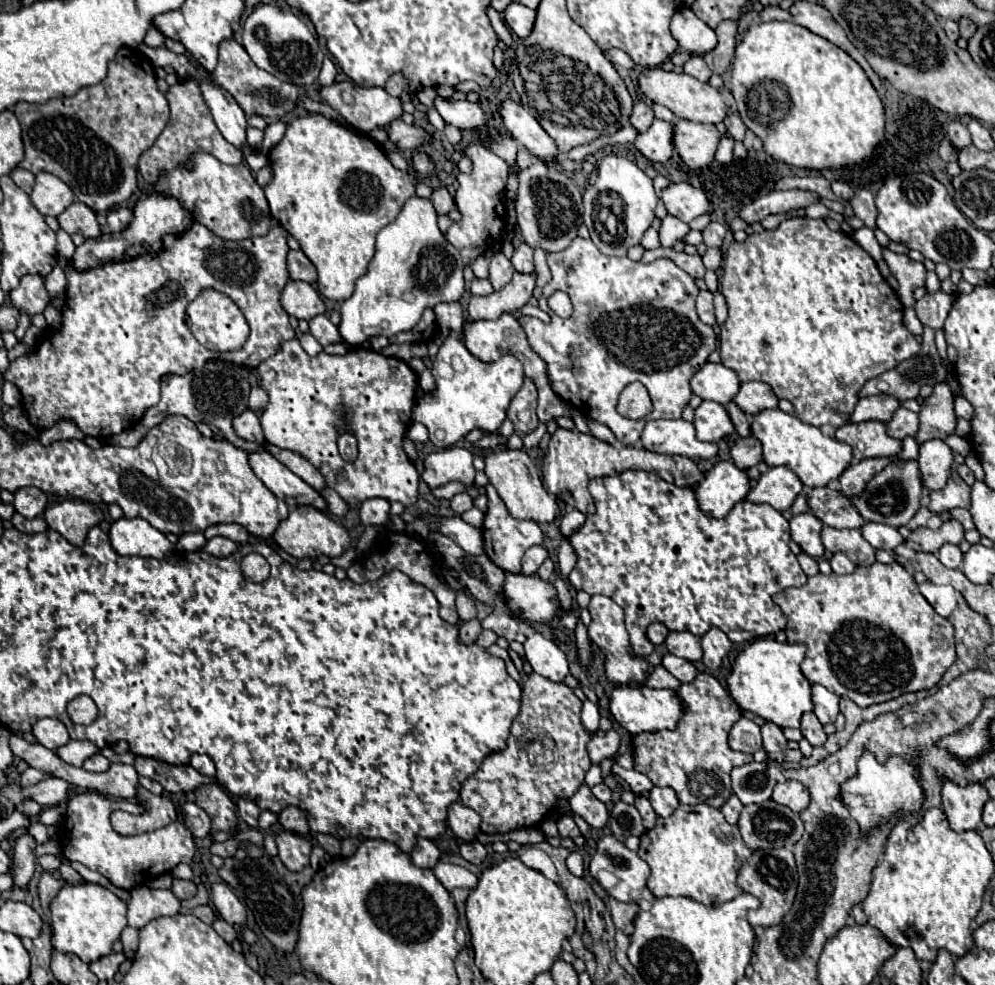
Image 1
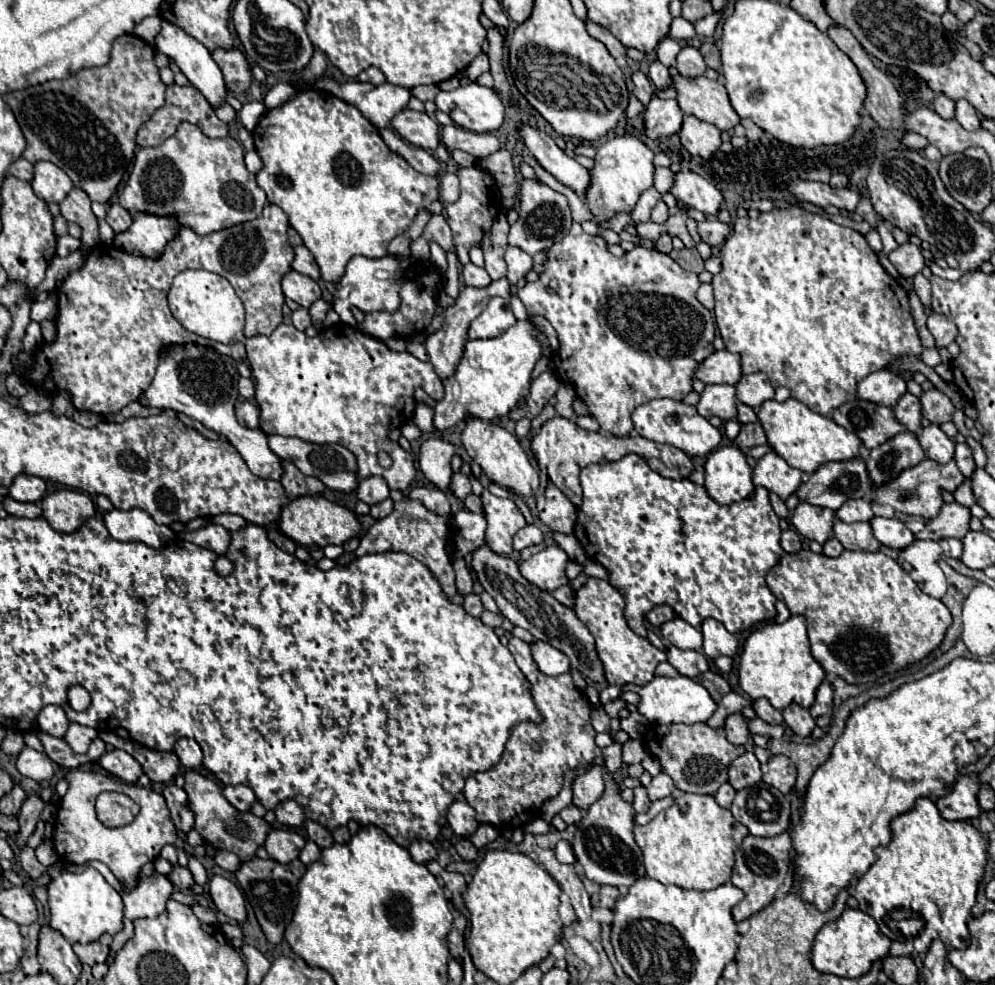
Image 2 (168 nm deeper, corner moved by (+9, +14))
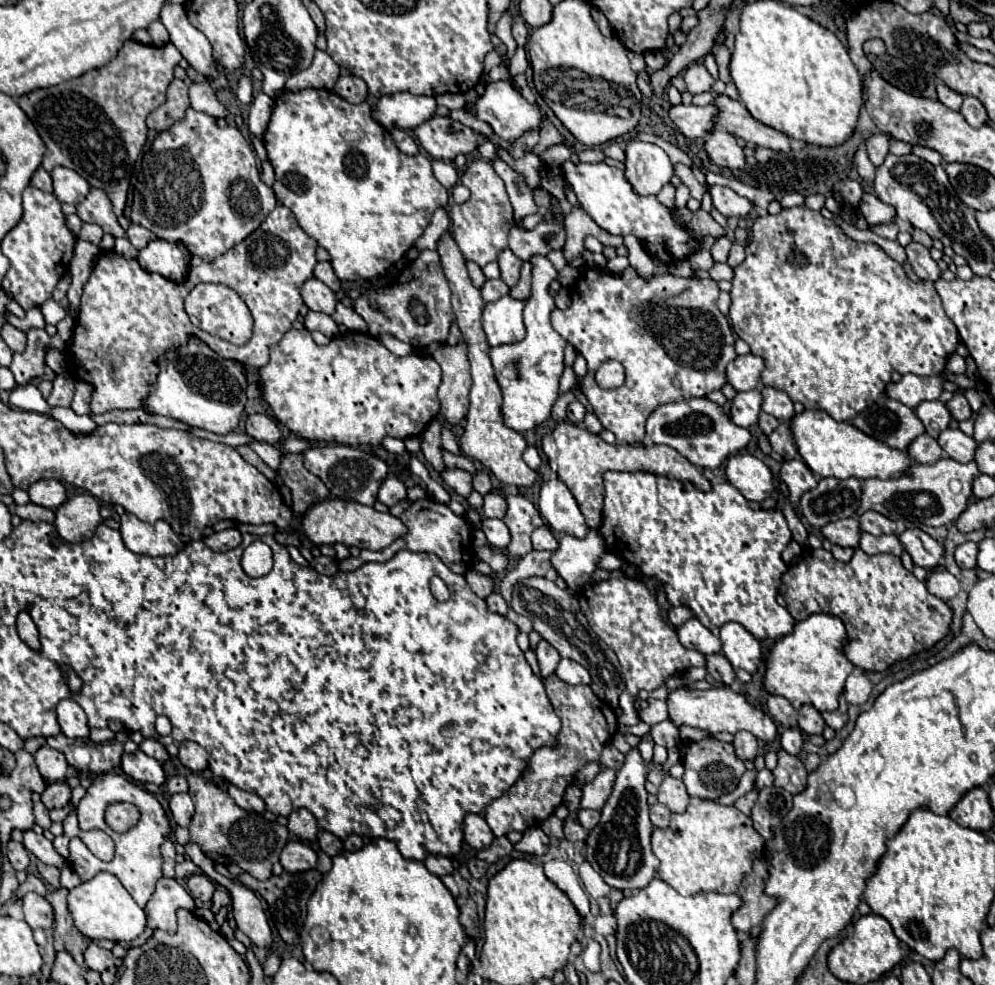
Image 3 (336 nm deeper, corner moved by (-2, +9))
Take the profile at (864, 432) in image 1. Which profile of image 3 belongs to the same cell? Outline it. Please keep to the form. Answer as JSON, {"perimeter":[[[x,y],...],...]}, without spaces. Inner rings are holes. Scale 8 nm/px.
{"perimeter":[[[880,398],[876,404],[862,410],[852,418],[852,424],[894,450],[906,450],[916,436],[924,434],[924,426],[914,410],[890,398]]]}

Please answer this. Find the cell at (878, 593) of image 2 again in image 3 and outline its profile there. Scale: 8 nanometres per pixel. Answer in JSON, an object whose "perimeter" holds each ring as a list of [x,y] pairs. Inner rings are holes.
{"perimeter":[[[824,548],[812,550],[804,558],[800,558],[796,566],[788,568],[788,572],[782,576],[782,584],[778,592],[784,596],[788,604],[788,612],[792,614],[794,620],[808,618],[808,614],[814,614],[814,612],[842,618],[848,632],[848,644],[846,648],[842,648],[842,652],[856,668],[864,672],[884,672],[894,662],[932,648],[950,632],[950,624],[952,624],[950,606],[944,600],[932,596],[926,590],[924,582],[916,580],[914,574],[908,572],[902,566],[900,558],[894,554],[868,556],[860,548],[856,548],[852,560],[844,564],[844,562],[838,562]]]}

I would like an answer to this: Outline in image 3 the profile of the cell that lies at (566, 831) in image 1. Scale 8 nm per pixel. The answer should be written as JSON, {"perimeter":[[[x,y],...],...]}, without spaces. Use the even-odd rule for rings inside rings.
{"perimeter":[[[582,808],[582,810],[576,814],[576,818],[578,818],[578,822],[580,822],[586,830],[592,830],[592,828],[596,826],[596,822],[600,820],[600,812],[598,812],[598,810],[586,810],[586,808]]]}

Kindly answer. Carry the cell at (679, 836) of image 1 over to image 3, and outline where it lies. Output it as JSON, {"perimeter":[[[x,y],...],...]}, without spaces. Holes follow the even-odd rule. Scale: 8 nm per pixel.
{"perimeter":[[[692,800],[684,814],[672,814],[668,828],[654,828],[652,832],[652,850],[660,860],[658,876],[684,896],[694,896],[698,892],[736,892],[740,880],[752,872],[752,858],[762,852],[764,842],[766,840],[754,830],[750,816],[742,814],[734,806],[722,806],[708,800]]]}

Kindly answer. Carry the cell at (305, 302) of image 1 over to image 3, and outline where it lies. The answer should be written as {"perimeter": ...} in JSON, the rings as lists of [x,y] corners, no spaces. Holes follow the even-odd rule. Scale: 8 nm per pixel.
{"perimeter":[[[310,278],[302,284],[300,288],[300,294],[302,294],[302,300],[304,304],[310,308],[310,310],[316,310],[316,312],[324,312],[324,314],[332,314],[334,306],[336,306],[336,296],[334,292],[324,284],[320,282],[318,278]]]}

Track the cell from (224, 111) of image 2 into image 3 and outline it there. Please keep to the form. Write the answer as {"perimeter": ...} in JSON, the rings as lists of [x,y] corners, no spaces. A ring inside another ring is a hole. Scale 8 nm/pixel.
{"perimeter":[[[206,82],[204,84],[192,84],[190,86],[190,104],[194,110],[210,114],[214,118],[228,118],[228,108],[214,98],[214,92]]]}

